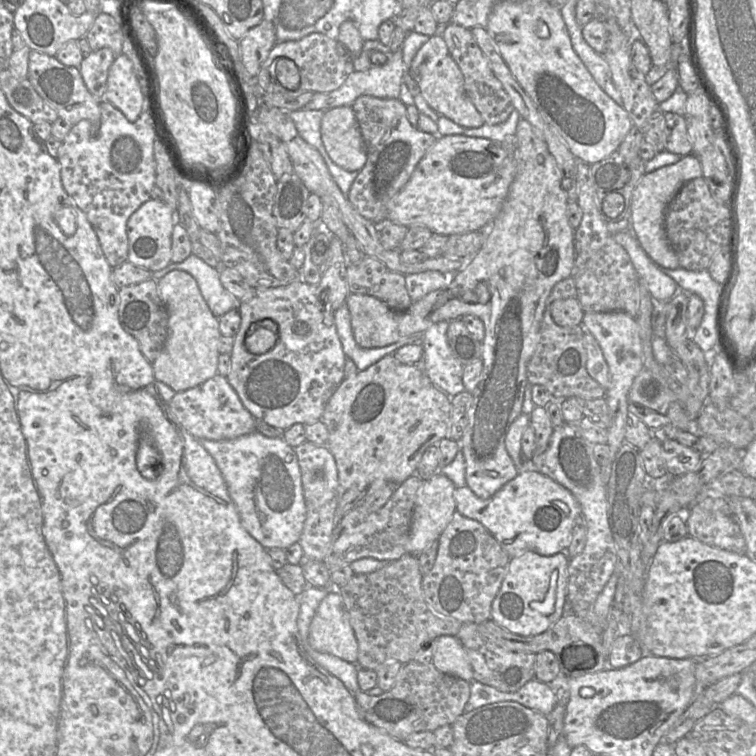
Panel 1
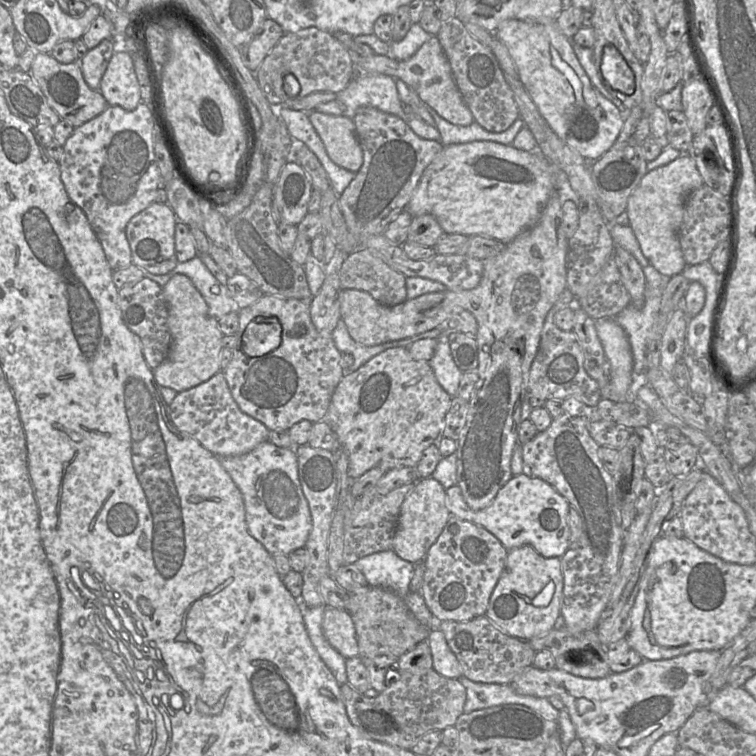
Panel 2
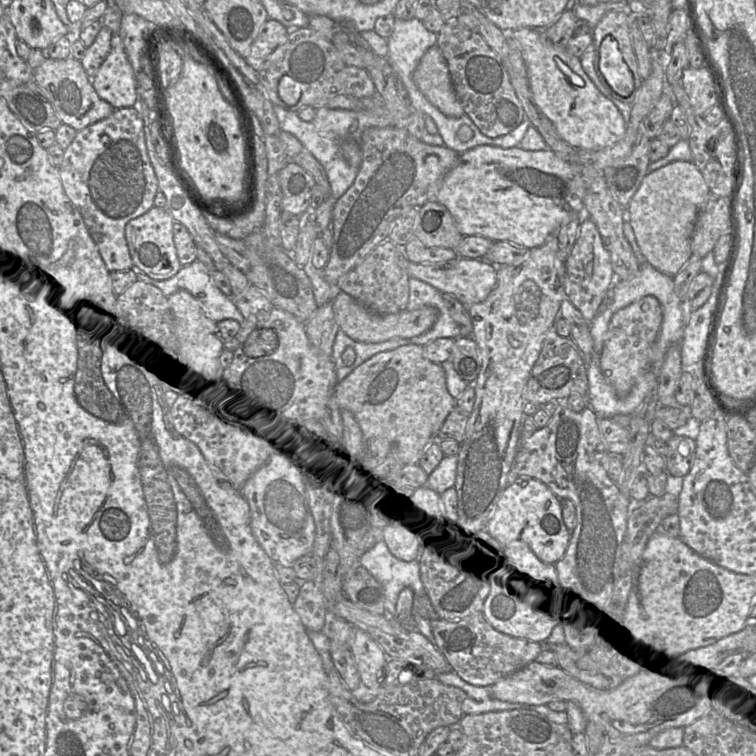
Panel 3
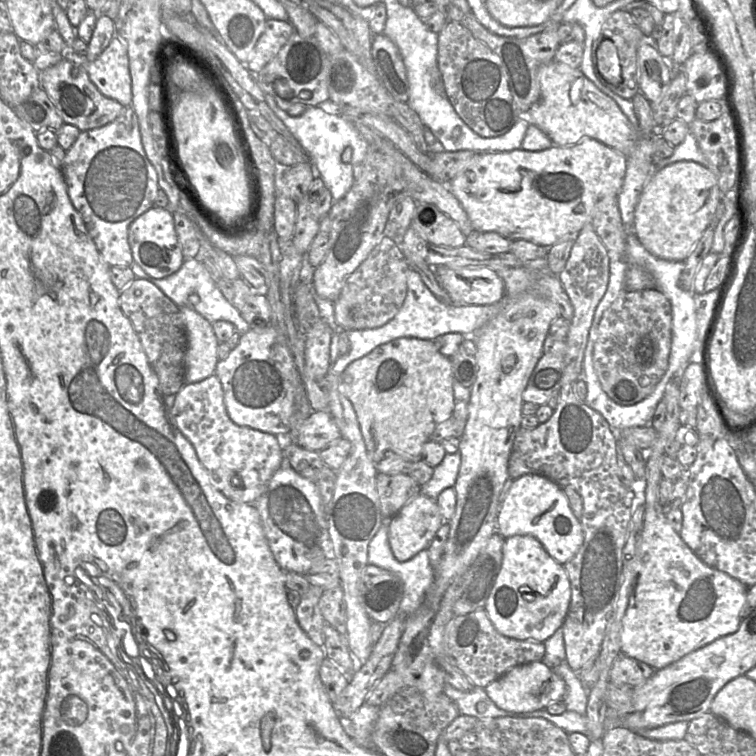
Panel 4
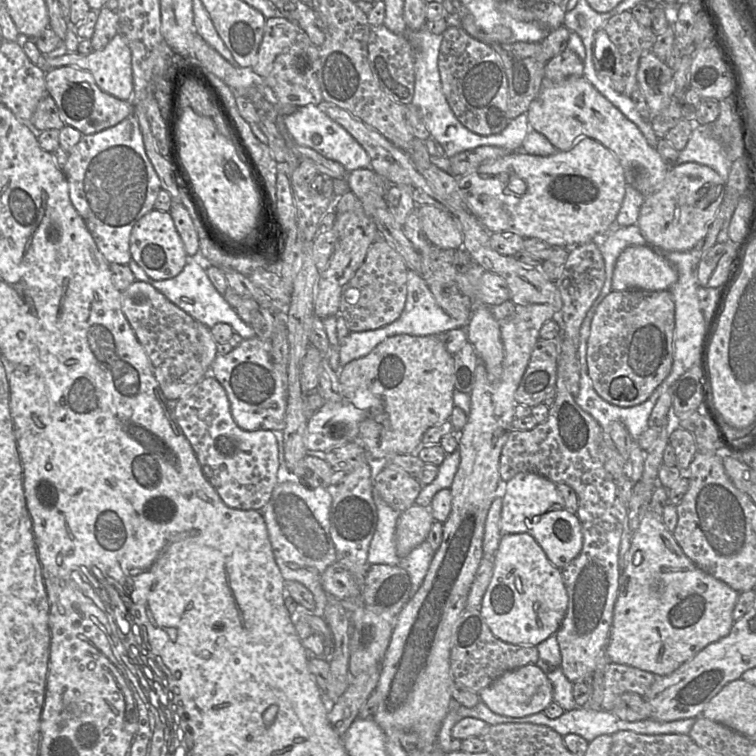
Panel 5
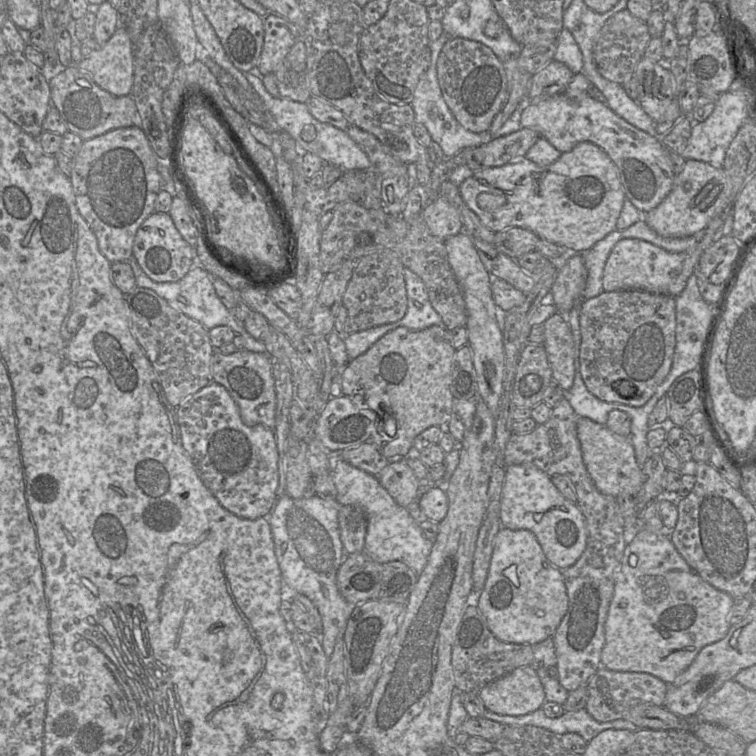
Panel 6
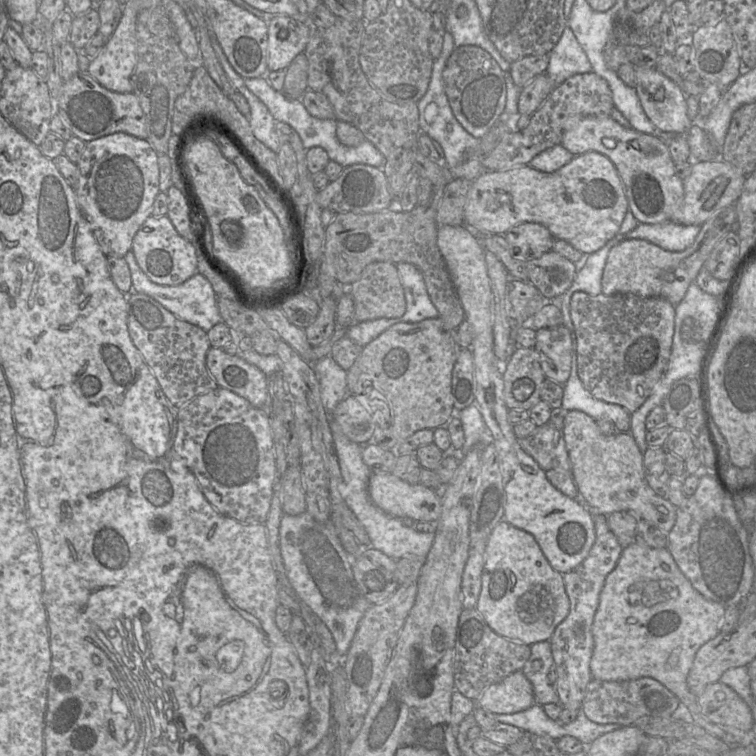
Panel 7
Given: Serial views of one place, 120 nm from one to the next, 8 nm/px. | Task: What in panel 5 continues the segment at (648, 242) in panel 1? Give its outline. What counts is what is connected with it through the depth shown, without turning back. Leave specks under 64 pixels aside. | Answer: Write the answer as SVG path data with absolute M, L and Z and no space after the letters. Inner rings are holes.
M695 162L670 166L657 189L644 198L637 225L654 247L672 252L691 250L705 235L725 195L725 181L712 168Z

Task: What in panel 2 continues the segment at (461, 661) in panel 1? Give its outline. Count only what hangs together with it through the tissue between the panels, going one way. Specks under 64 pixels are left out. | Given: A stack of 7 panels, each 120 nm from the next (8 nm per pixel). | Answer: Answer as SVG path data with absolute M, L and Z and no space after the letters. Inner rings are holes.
M439 629L430 630L427 640L430 645L435 671L448 678L459 679L463 676L460 663L450 649L444 633Z

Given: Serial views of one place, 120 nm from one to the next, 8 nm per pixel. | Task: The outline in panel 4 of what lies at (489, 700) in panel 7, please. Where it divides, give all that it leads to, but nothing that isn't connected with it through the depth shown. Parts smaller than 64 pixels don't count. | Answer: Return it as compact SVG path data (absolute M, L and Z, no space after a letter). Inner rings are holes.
M534 661L516 666L488 684L485 691L500 708L509 712L531 712L546 708L550 703L563 700L566 694L565 681L543 661Z

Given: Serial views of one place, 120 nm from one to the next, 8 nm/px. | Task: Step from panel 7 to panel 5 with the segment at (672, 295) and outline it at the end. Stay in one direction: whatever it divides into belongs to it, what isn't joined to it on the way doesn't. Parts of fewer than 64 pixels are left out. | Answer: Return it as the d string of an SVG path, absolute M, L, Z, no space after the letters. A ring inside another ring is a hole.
M629 246L616 261L612 289L670 290L677 279L675 267L650 246Z

